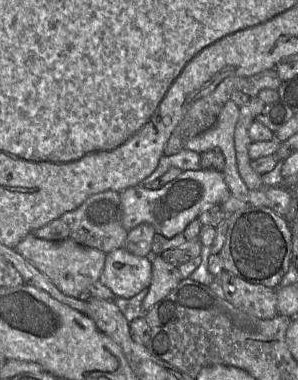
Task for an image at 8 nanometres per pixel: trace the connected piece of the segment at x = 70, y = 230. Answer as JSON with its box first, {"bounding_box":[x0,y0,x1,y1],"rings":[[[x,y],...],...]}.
{"bounding_box":[30,190,128,254],"rings":[[[106,190],[91,195],[76,209],[62,214],[59,218],[30,234],[45,240],[71,240],[86,247],[96,248],[106,254],[123,248],[128,231],[122,224],[120,193]]]}

